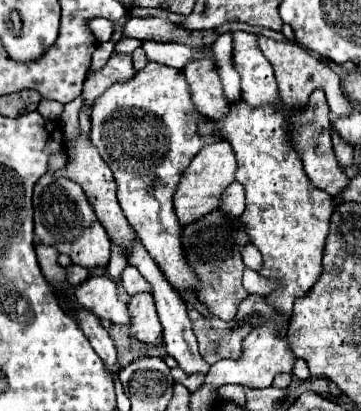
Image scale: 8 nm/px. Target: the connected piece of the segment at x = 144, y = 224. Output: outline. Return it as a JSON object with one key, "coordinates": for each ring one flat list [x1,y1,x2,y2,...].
{"coordinates":[[148,63,130,81,114,83,112,87,106,89,104,95,100,95,100,99,96,99,96,103,92,105,92,113,90,113,90,117,92,117,90,141,98,149,102,161,112,169,116,185,118,185,120,207,122,207,128,223,134,227,138,239,150,253,150,257,158,263,160,271,166,275,166,281,170,281,170,285,174,287,174,291,178,291,180,299,186,305,196,309,206,319,212,319,214,315,206,307,202,307,200,299,196,297,198,275,186,261,186,255,182,249,182,225,178,223,178,217,176,217,174,205,172,205,172,197,180,183,180,177,184,175,184,171,190,165,190,161,194,159,194,155,198,155,202,151,202,147,206,147,210,143,224,141,222,131,216,127,216,123,210,121,208,117,204,117,202,113,198,113,198,117,196,117,196,113,198,113,198,109,192,103,192,93,190,93,184,73,178,69,166,67,166,65]]}

